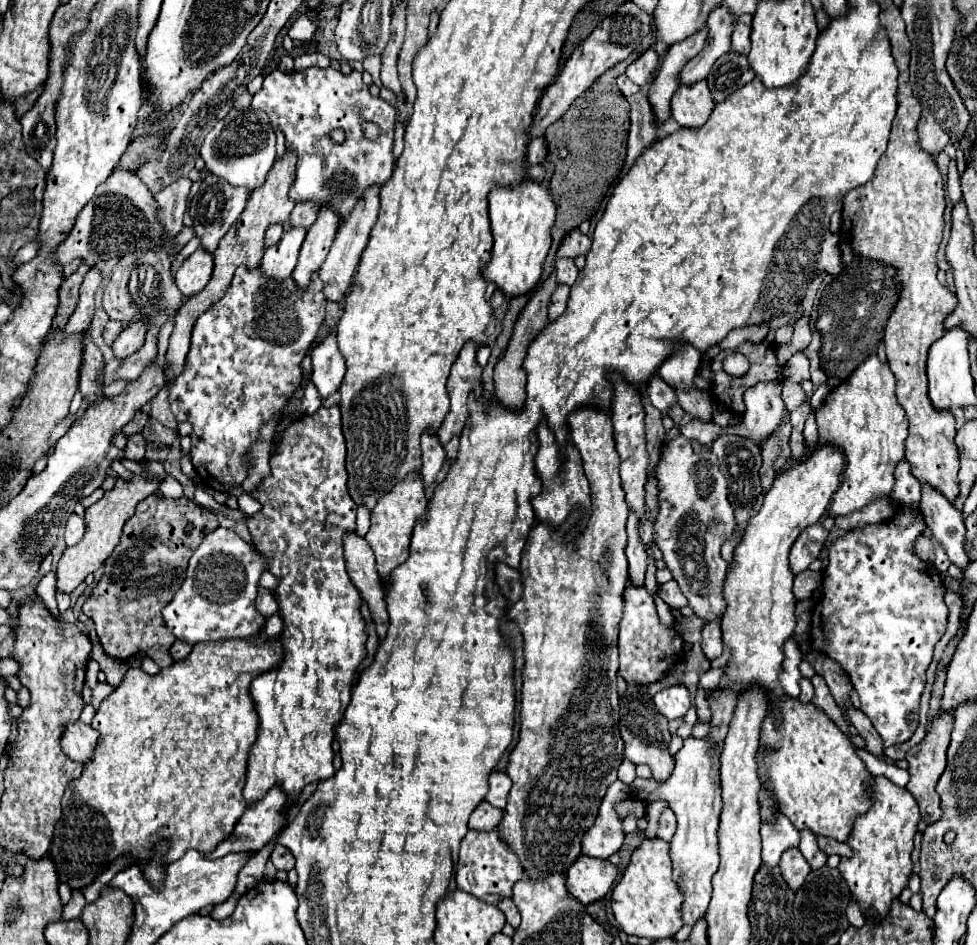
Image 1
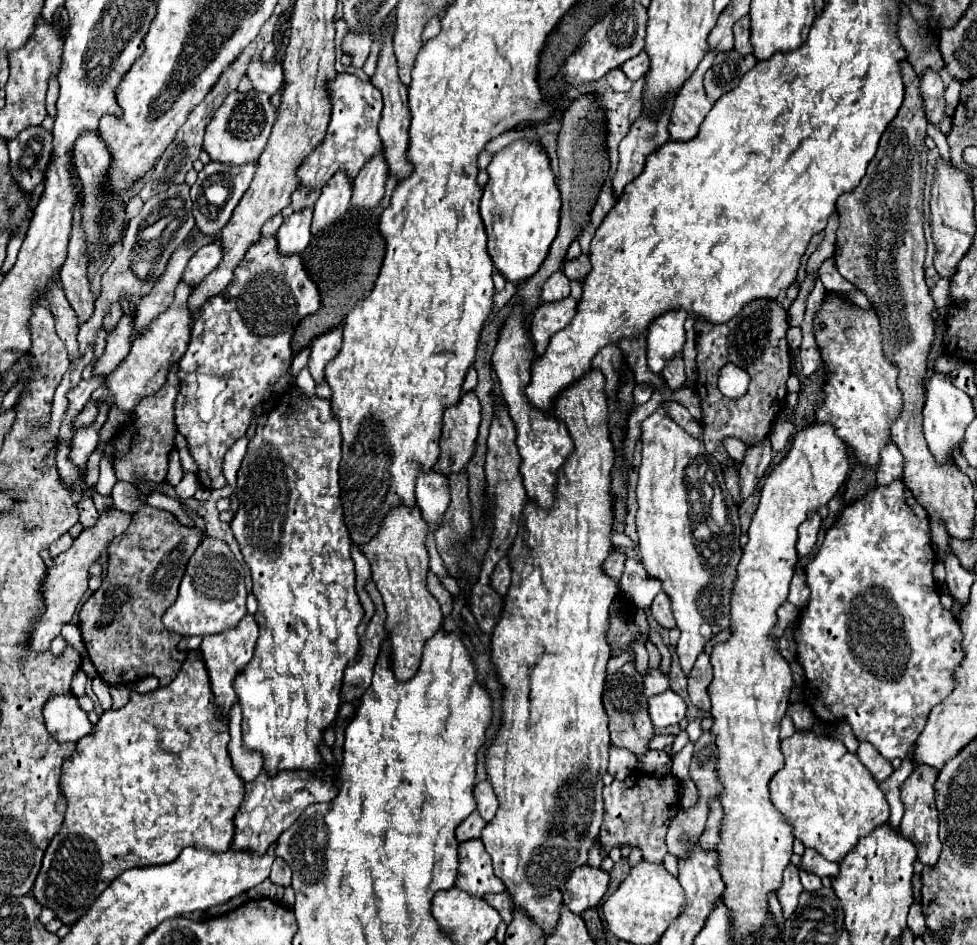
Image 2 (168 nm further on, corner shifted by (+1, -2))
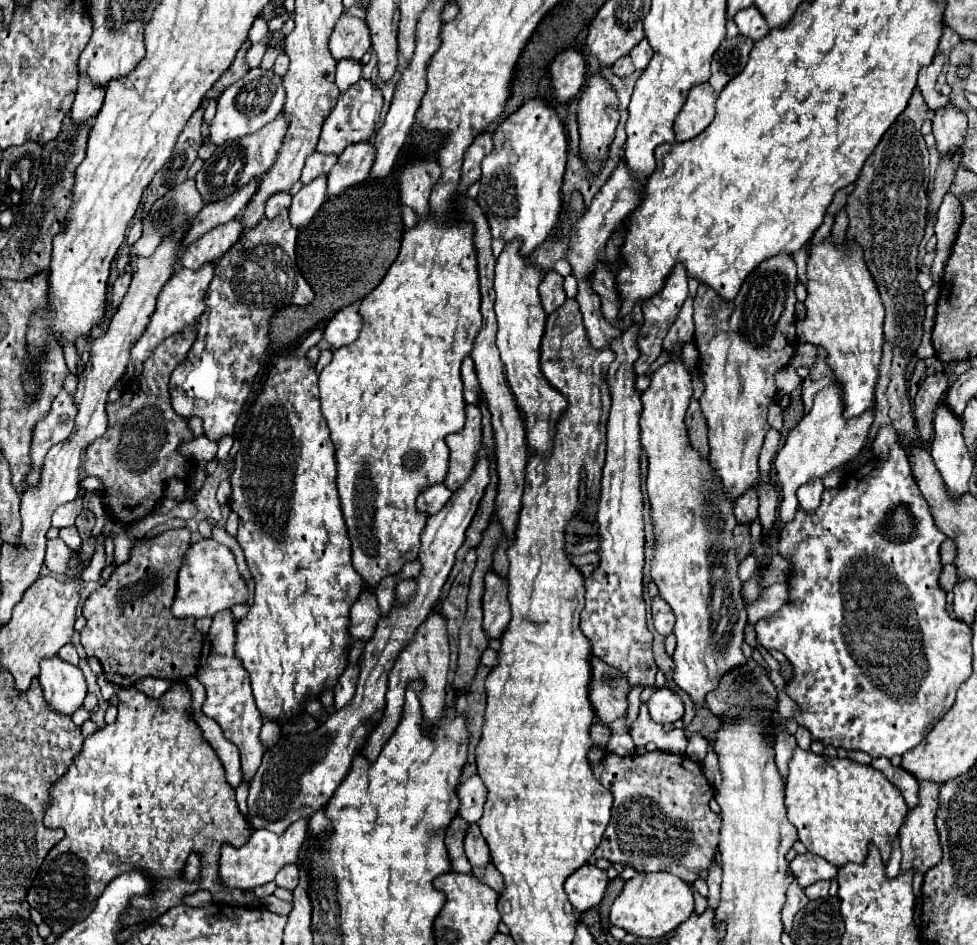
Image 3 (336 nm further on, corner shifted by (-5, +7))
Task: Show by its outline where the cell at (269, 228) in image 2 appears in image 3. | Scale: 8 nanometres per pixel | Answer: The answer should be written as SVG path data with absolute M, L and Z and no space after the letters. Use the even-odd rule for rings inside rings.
M281 191L281 193L271 195L267 199L267 203L265 203L265 217L267 219L273 219L281 209L289 207L289 203L291 203L291 195L287 191Z

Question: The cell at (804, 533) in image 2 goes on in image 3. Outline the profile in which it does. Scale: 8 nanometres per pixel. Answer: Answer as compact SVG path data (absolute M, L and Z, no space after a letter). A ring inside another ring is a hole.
M813 479L813 483L805 483L797 489L797 497L799 497L799 505L811 513L813 509L819 507L821 503L821 493L823 493L823 483L819 479Z

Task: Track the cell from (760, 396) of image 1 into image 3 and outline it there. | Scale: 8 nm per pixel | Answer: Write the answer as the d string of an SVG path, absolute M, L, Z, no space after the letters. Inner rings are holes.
M753 487L743 497L739 497L733 511L735 511L737 523L741 523L741 525L753 523L757 519L757 493Z

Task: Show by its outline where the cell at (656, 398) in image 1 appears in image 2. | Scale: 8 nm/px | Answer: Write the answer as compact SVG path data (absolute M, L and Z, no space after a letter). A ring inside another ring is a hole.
M635 384L635 388L633 388L633 402L637 406L645 404L651 398L651 394L653 394L653 390L647 384Z

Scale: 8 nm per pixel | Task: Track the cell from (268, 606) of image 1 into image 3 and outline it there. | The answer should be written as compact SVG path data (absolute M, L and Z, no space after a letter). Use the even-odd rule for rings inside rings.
M221 611L213 617L213 625L205 637L207 653L203 655L201 669L197 673L197 679L207 689L207 699L203 703L203 713L211 719L215 719L223 735L233 741L241 751L241 775L243 781L251 783L253 775L257 773L257 767L261 765L261 757L265 753L265 747L259 741L261 731L261 713L257 713L257 705L253 703L253 693L249 685L249 673L245 667L241 667L241 659L235 655L235 621L231 617L231 611Z

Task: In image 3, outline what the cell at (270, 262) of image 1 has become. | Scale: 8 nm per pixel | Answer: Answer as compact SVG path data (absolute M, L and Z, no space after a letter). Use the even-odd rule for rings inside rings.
M319 175L313 183L303 185L303 189L293 195L293 203L289 209L289 219L295 227L305 227L313 215L319 211L327 193L327 175Z

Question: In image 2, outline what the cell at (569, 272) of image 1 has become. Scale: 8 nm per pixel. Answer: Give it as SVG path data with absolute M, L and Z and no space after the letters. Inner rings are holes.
M559 270L559 272L555 272L555 276L551 276L543 284L541 300L543 302L553 302L553 300L563 300L567 296L569 296L569 278Z

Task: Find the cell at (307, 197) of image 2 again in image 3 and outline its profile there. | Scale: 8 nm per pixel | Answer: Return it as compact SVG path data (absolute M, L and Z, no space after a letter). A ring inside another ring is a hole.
M313 153L309 155L309 159L305 161L305 167L303 167L303 175L301 175L301 183L311 183L317 175L321 173L327 173L337 161L337 155L323 155L323 153Z

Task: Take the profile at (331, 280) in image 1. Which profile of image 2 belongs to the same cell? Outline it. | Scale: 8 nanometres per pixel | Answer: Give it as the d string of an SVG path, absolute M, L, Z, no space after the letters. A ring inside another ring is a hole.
M383 154L373 156L367 162L367 168L363 168L353 184L353 196L351 196L351 206L353 208L365 208L365 210L375 210L385 194L385 180L387 180L387 162Z

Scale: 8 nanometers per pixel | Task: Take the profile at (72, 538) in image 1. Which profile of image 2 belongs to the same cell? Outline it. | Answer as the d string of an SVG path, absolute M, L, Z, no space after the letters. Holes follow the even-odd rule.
M65 532L59 540L55 540L51 546L49 546L49 552L51 552L51 556L55 558L57 554L61 554L61 552L65 552L69 546L73 544L73 536L69 534L69 532Z

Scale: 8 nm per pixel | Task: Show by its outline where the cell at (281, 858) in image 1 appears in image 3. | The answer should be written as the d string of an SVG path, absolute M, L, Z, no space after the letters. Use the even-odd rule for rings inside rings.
M287 865L287 867L283 867L283 869L279 871L275 883L277 883L279 887L283 887L283 889L293 891L293 889L297 887L297 883L299 883L299 869L297 869L297 865Z

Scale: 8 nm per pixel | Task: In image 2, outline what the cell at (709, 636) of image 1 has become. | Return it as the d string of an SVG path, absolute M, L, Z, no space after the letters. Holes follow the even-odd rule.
M701 652L693 670L689 672L689 696L691 696L691 702L701 710L709 710L711 706L709 696L707 696L707 686L711 678L713 678L711 658L707 652Z

